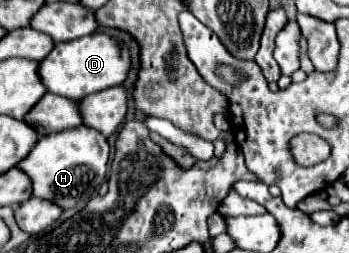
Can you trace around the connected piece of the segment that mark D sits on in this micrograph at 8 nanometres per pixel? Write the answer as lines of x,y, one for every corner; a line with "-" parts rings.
94,33
74,41
58,43
52,49
52,53
40,63
38,73
50,93
80,101
92,93
124,83
128,71
130,71
130,51
122,47
114,37
108,37
104,33

